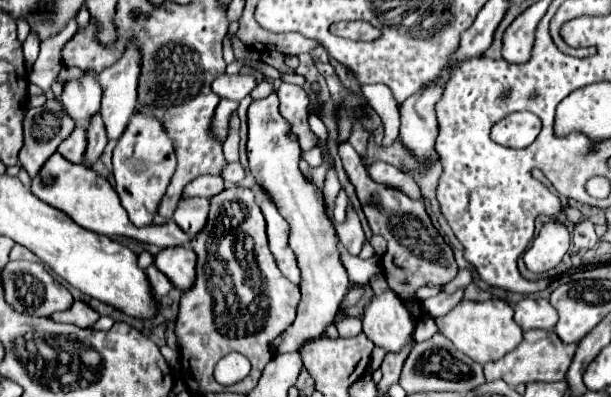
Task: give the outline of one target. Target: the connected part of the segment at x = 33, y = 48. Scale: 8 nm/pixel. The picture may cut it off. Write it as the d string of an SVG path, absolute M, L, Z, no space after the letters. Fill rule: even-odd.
M30 33L24 41L24 57L26 57L26 65L32 65L38 57L40 51L40 39L36 37L36 33Z

